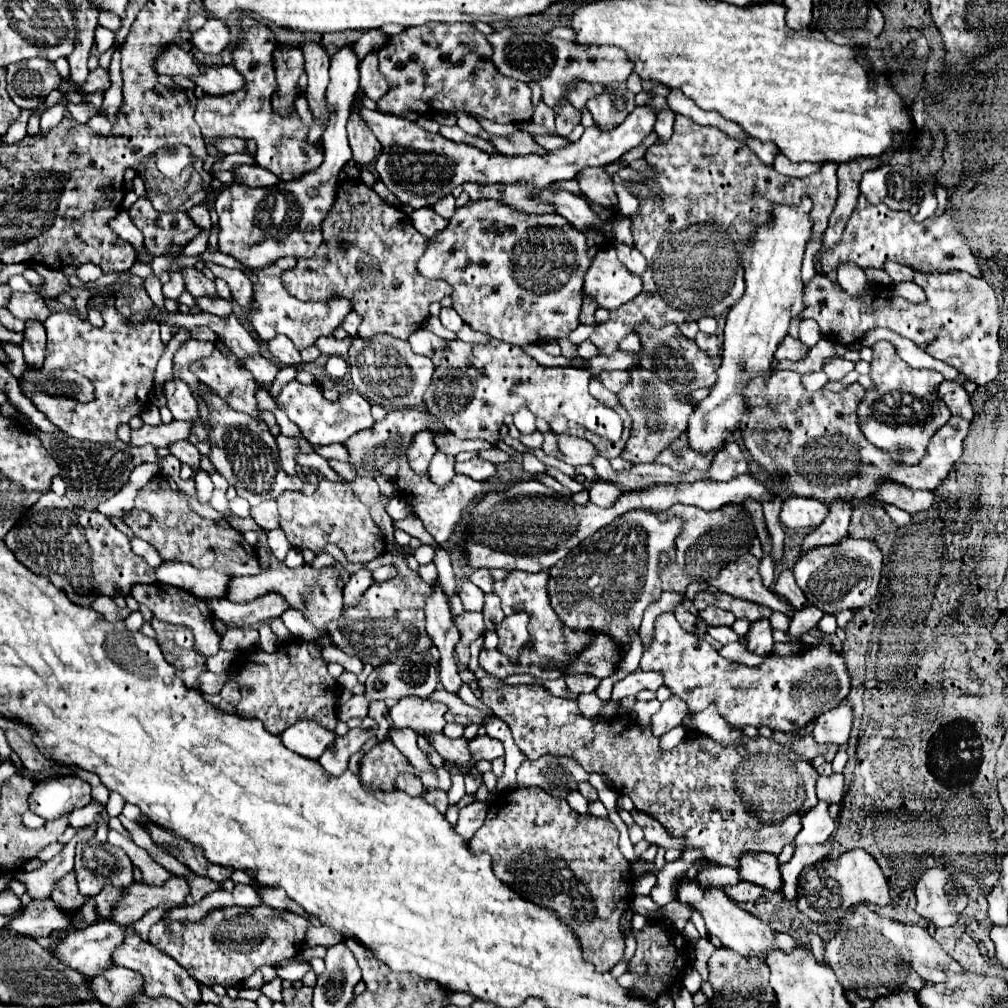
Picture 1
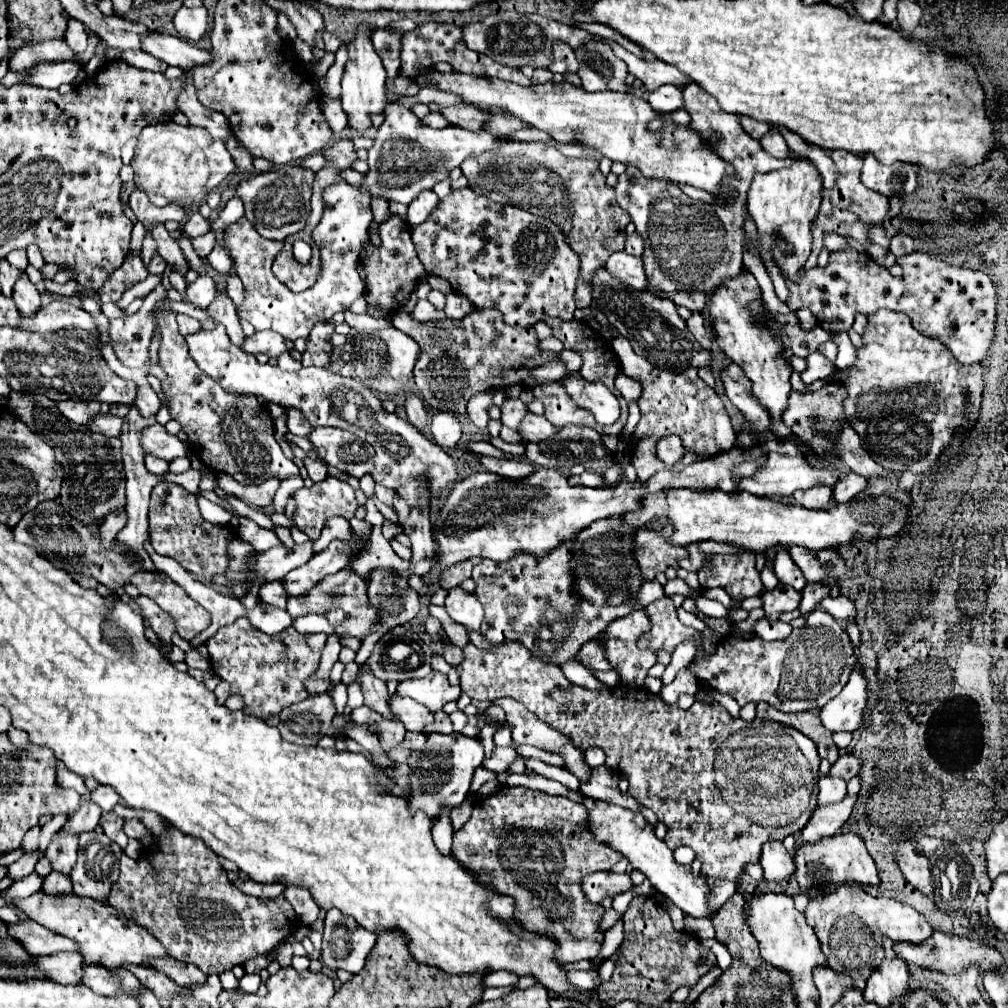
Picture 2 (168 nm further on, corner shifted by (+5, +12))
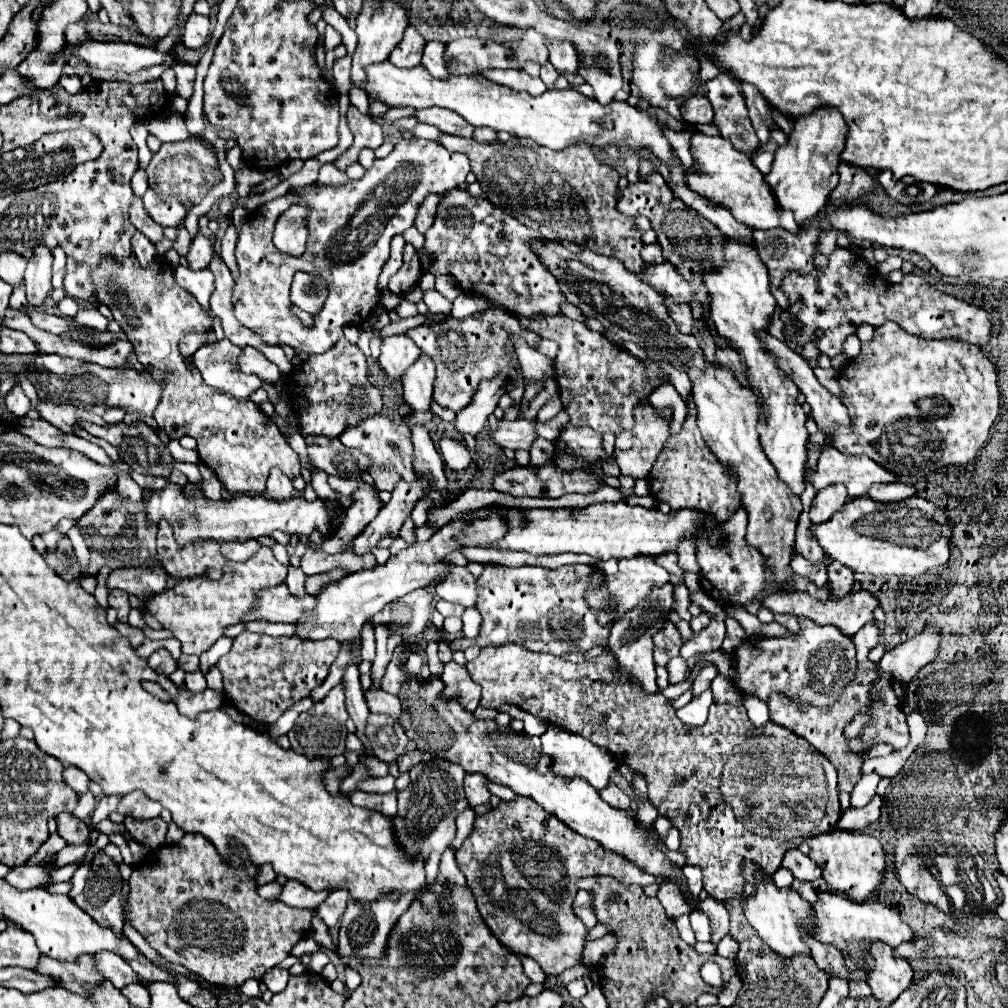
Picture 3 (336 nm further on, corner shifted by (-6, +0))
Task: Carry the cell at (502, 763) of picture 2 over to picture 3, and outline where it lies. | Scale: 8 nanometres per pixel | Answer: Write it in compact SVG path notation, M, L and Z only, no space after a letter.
M479 774L465 776L463 788L465 788L465 796L467 796L467 802L469 802L471 808L477 806L477 804L485 804L489 800L491 794L489 794L485 784L487 784L487 780L483 776L479 776Z

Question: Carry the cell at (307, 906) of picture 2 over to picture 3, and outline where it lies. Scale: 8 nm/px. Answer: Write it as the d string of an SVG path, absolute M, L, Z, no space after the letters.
M345 888L333 890L331 896L329 896L315 912L321 916L321 920L323 920L329 928L333 928L333 926L337 926L339 918L343 916L343 912L345 912L345 908L347 908L347 900L349 900L349 892L347 892Z

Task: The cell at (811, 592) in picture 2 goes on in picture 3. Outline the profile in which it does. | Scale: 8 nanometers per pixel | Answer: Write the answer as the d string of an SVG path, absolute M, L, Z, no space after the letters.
M831 560L829 562L829 584L831 584L831 594L833 596L845 596L853 588L853 570L845 568L843 564Z

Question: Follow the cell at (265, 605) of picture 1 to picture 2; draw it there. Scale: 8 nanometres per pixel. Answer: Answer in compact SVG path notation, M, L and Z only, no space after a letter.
M352 540L348 544L344 542L332 542L324 552L314 554L306 564L294 568L288 572L288 576L282 578L282 586L286 590L286 596L304 596L310 588L314 588L324 576L334 574L348 566L350 558L356 556L350 548Z

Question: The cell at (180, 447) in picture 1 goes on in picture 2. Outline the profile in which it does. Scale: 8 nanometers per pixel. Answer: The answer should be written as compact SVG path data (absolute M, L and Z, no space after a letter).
M152 424L142 430L142 444L144 452L150 452L162 460L174 460L178 456L186 456L184 444L178 440L178 436L168 434L166 428L160 424Z

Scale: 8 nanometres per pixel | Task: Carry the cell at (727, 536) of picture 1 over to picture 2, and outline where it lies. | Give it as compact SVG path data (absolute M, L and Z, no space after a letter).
M672 526L640 528L636 534L636 560L644 572L644 580L654 580L666 568L678 568L678 560L688 558L684 546L672 544Z

